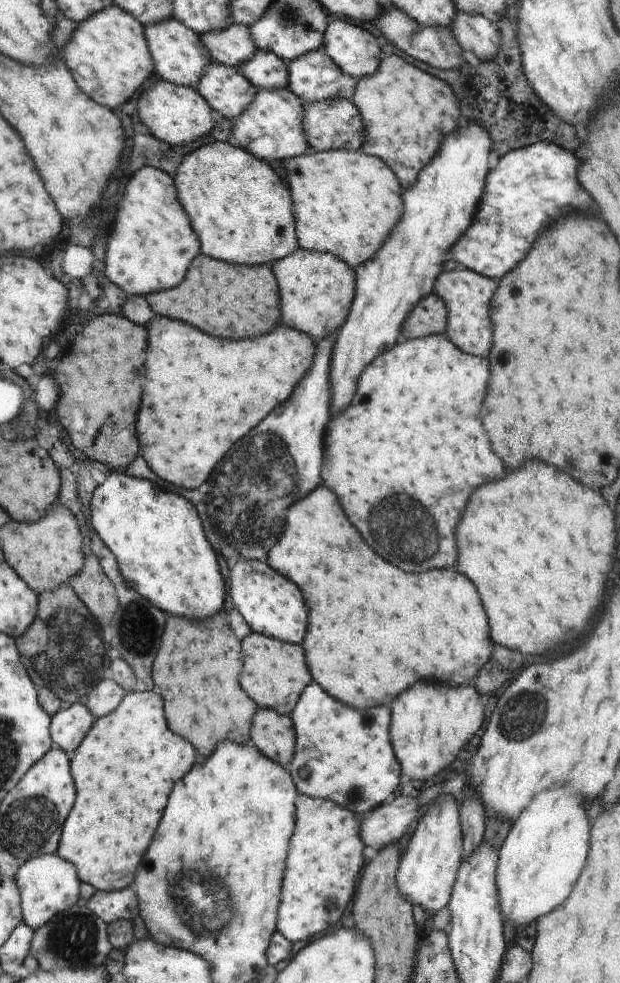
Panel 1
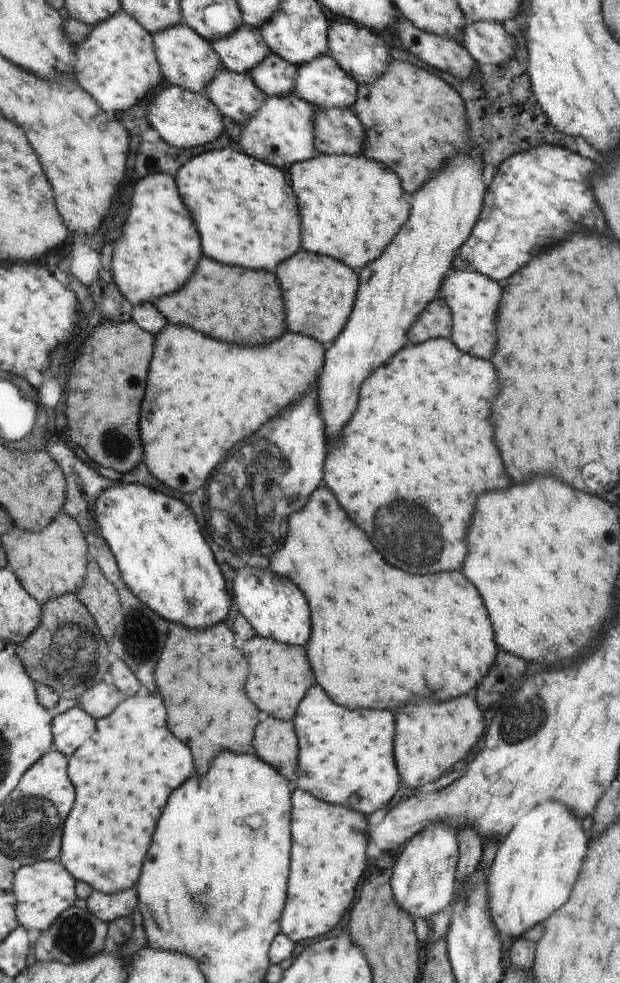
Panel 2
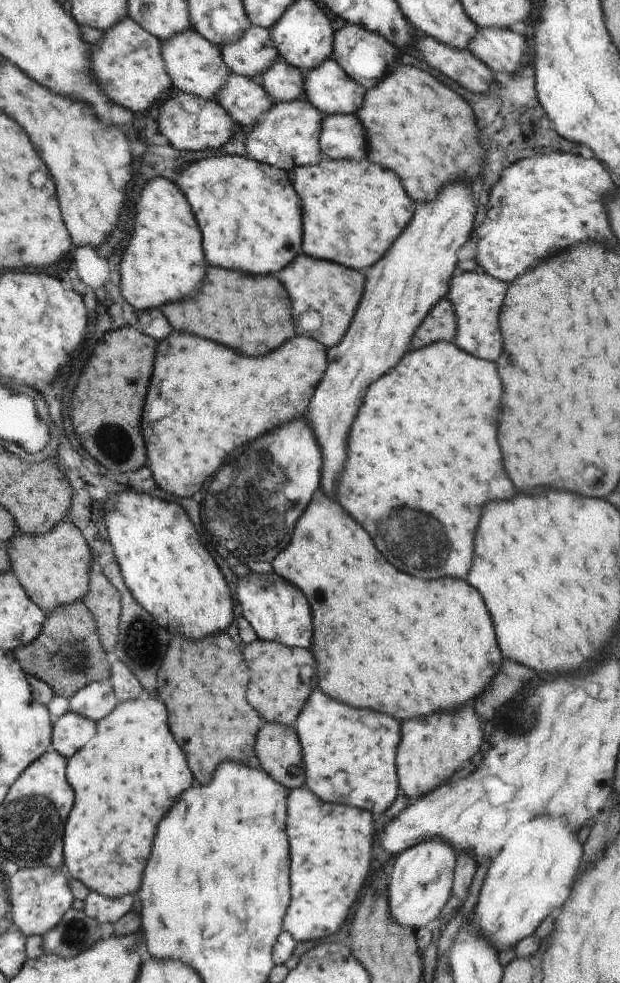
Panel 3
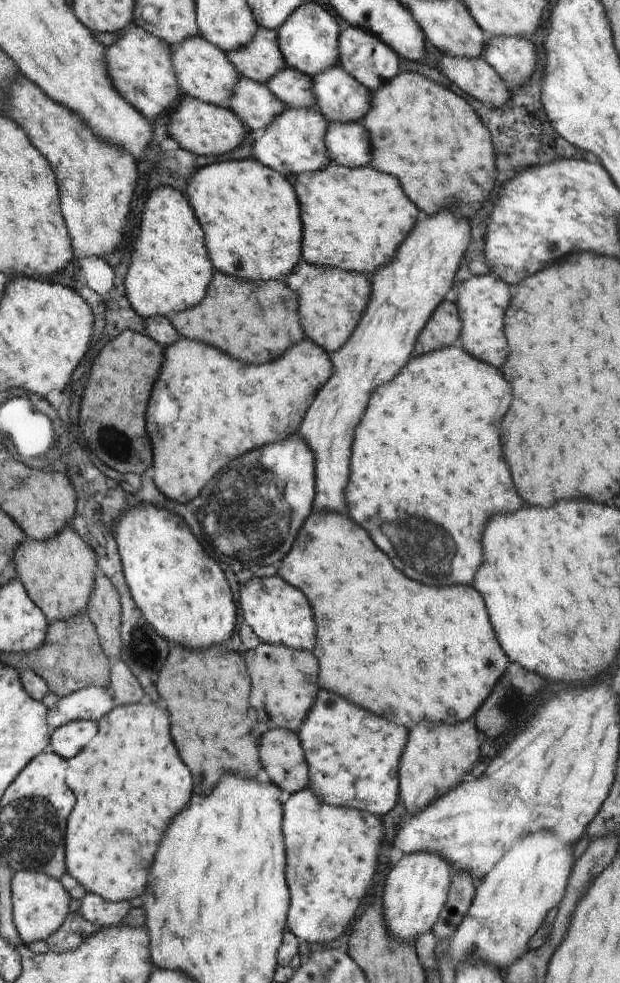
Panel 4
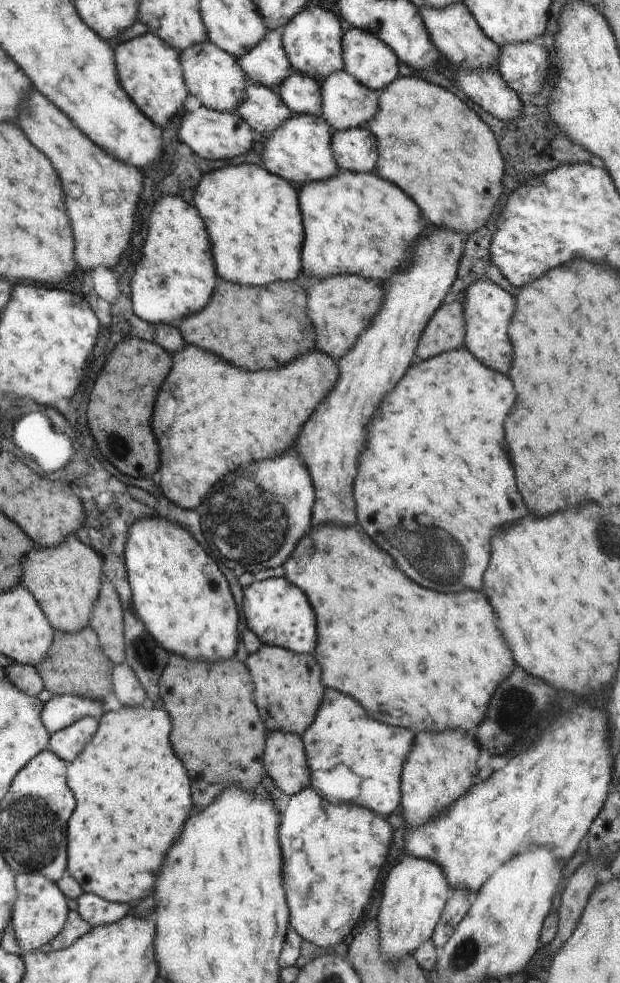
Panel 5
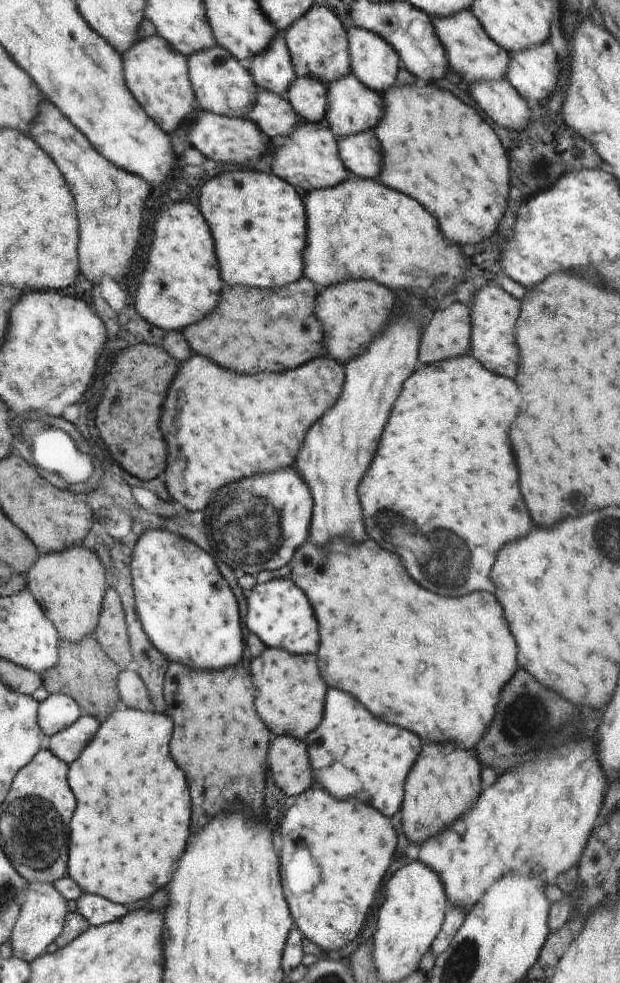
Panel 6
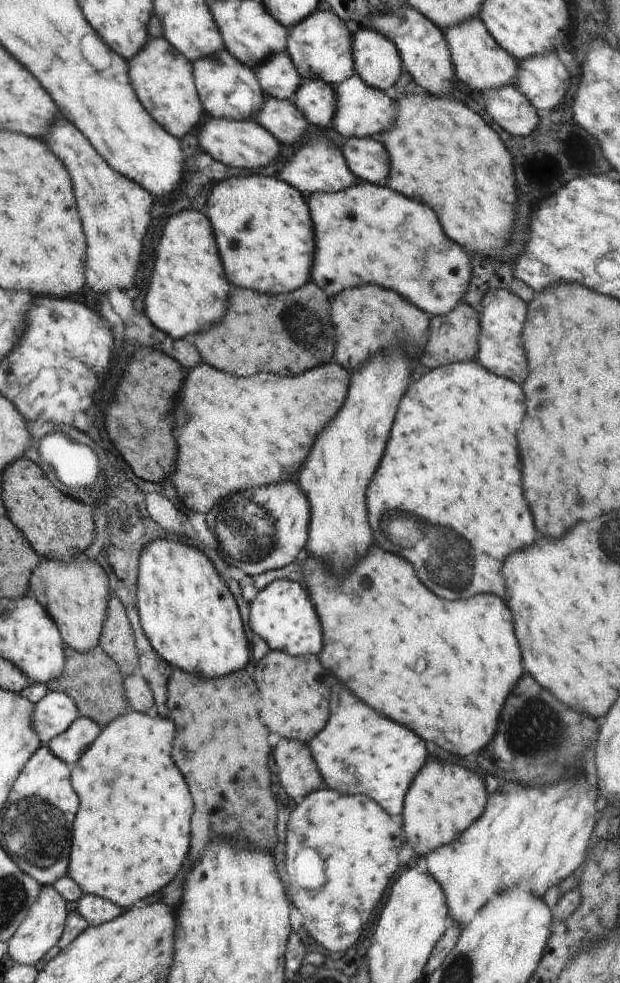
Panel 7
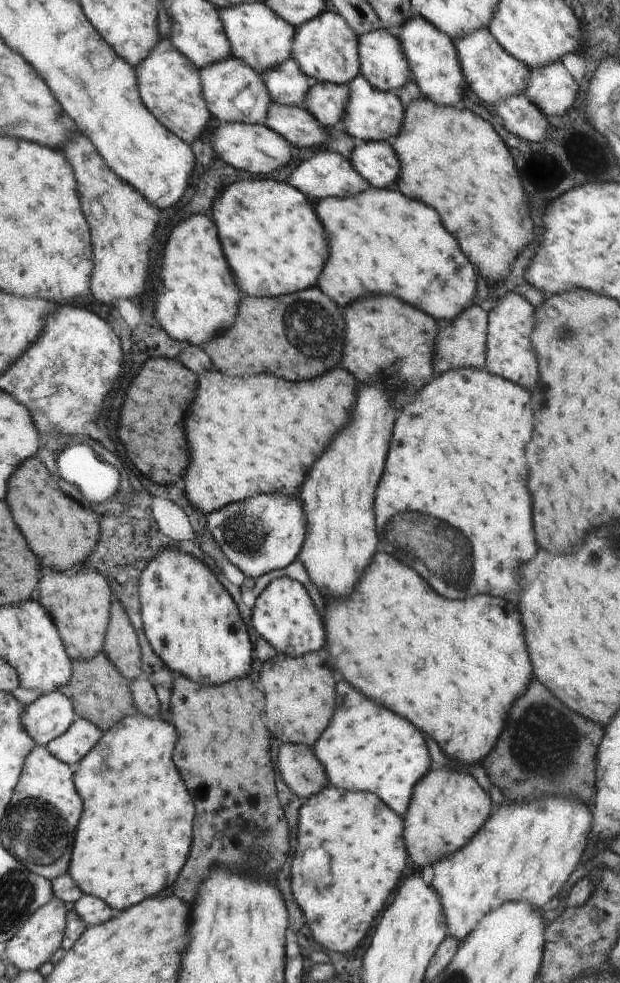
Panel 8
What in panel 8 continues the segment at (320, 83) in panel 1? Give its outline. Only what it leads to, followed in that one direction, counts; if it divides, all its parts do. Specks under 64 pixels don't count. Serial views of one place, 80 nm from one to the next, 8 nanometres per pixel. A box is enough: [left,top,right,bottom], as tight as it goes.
[339,74,406,144]

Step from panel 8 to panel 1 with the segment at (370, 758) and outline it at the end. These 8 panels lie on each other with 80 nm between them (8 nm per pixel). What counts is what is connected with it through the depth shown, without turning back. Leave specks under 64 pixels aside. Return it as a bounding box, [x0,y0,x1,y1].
[288,683,400,817]

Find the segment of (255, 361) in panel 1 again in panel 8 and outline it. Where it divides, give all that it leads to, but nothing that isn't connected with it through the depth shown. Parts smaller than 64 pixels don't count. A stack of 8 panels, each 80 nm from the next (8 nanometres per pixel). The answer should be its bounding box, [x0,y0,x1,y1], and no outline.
[180,366,360,515]

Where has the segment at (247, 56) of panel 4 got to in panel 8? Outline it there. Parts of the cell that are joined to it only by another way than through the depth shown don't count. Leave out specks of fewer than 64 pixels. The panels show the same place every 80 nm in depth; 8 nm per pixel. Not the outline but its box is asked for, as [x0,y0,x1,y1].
[263,58,317,108]

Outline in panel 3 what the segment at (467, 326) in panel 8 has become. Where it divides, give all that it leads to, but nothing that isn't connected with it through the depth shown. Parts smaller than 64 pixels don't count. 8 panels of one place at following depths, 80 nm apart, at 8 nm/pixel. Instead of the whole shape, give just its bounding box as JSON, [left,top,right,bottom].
[413,299,457,348]

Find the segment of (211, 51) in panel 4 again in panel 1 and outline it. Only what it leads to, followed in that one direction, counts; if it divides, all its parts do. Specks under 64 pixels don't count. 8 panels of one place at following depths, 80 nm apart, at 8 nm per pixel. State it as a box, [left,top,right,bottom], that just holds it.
[142,18,213,88]

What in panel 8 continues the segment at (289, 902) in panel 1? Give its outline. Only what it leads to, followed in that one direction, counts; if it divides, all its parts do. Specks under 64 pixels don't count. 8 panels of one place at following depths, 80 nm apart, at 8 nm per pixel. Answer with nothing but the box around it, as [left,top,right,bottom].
[292,786,406,952]

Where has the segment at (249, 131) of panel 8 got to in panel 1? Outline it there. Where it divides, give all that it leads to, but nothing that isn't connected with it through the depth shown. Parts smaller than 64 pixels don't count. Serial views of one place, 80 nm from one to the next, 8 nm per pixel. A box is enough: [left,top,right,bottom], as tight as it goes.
[136,81,214,146]

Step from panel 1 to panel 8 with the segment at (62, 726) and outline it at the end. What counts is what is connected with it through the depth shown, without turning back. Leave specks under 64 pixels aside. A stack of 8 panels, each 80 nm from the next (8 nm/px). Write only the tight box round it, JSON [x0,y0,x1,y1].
[45,716,104,766]

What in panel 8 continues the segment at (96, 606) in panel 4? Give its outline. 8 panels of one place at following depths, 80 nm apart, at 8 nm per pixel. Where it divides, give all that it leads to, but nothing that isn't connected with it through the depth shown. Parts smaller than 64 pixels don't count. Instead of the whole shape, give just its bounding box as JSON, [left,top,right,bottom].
[102,600,142,681]

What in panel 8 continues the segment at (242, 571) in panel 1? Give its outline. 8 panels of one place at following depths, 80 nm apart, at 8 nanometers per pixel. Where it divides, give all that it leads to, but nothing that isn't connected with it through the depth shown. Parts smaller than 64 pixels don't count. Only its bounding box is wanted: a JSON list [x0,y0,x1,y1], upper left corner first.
[252,576,326,657]

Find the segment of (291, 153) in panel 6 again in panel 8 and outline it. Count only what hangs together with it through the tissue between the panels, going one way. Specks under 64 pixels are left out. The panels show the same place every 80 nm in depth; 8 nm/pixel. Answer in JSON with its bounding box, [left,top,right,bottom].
[288,150,372,202]

